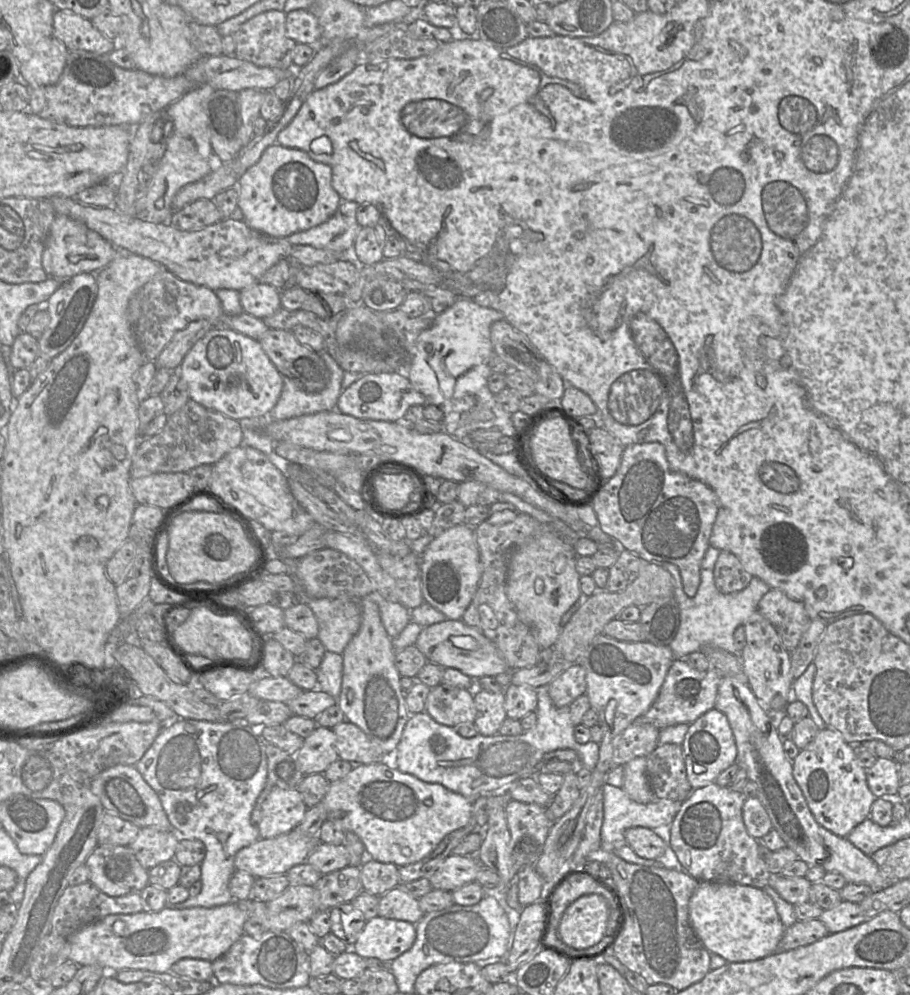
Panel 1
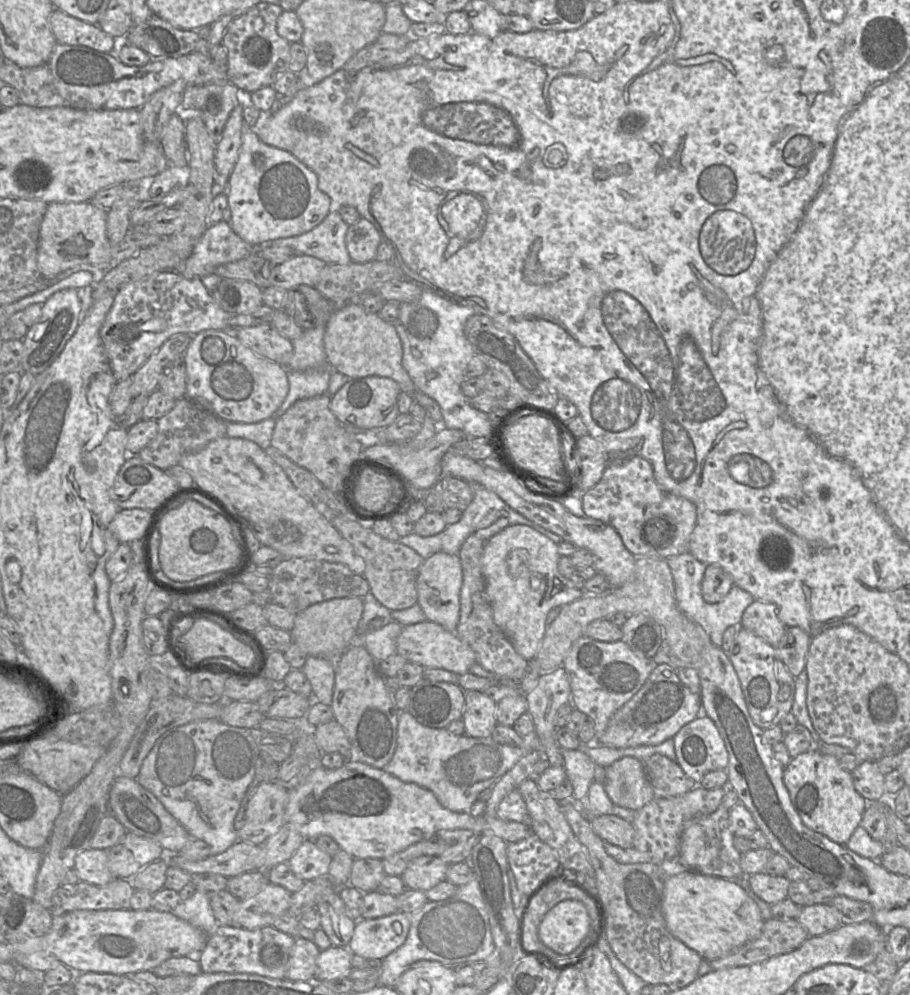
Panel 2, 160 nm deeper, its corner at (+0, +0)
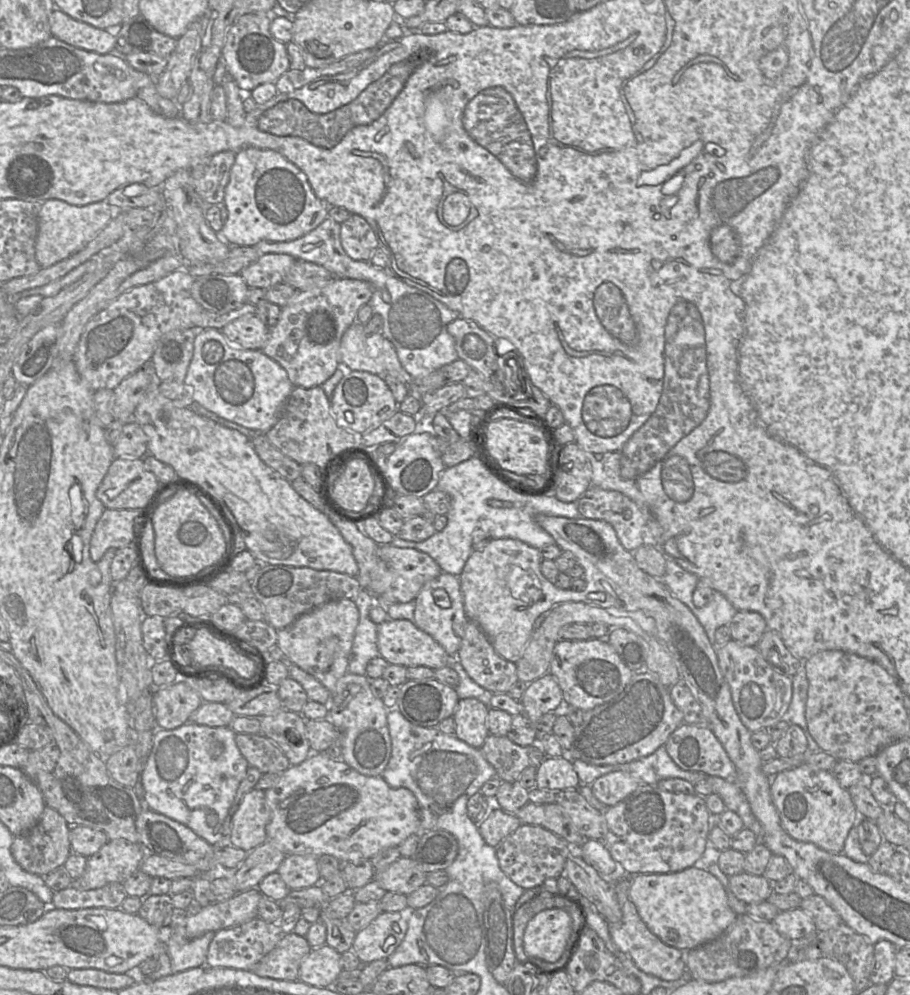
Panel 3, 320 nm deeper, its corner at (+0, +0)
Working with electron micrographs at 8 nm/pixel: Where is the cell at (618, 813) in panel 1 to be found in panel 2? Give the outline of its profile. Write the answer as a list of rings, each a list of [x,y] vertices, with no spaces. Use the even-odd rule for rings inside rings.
[[[593,781],[585,800],[578,802],[579,809],[586,815],[614,815],[632,823],[635,811],[614,804],[605,791],[602,783]]]

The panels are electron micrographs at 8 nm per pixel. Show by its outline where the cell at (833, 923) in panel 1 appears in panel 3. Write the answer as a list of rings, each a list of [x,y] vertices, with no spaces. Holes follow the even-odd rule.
[[[795,908],[787,911],[780,911],[772,922],[776,930],[796,941],[817,932],[813,918],[804,910]]]

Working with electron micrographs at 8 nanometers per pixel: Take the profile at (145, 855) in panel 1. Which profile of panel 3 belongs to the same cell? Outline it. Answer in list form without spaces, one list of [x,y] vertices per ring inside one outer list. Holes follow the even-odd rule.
[[[124,839],[108,841],[87,859],[83,875],[73,880],[70,886],[85,891],[110,883],[123,883],[140,869],[146,855],[141,844]]]

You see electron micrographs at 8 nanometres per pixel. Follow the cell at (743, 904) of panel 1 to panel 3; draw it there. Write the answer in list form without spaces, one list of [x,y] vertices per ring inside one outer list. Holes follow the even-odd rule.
[[[694,867],[674,873],[634,875],[629,897],[648,929],[665,944],[683,952],[717,938],[737,917],[728,904],[727,894],[721,882],[710,872]]]

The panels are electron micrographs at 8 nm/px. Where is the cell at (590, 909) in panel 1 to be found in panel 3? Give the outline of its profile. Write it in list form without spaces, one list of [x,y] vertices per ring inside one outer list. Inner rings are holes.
[[[561,908],[544,910],[527,924],[523,935],[523,949],[529,962],[537,967],[557,962],[570,940],[571,925],[567,912]]]

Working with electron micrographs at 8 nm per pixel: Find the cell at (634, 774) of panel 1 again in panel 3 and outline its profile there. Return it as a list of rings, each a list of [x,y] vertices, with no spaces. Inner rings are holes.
[[[624,771],[607,773],[592,784],[594,796],[606,806],[614,806],[632,794],[640,785],[647,785],[639,778]]]

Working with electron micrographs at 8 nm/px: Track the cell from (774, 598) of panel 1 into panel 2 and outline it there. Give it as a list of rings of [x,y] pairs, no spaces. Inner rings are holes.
[[[754,600],[742,615],[740,626],[753,632],[775,647],[781,640],[786,626],[780,621],[777,607],[768,602]]]

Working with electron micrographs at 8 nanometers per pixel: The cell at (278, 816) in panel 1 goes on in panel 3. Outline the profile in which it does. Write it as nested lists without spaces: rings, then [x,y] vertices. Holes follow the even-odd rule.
[[[252,789],[244,796],[232,818],[230,844],[249,853],[267,840],[266,827],[269,820],[270,810],[265,791]]]

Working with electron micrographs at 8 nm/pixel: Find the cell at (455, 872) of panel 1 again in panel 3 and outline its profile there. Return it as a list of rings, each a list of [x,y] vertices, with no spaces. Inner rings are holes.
[[[400,857],[387,868],[375,871],[374,880],[387,892],[408,895],[426,883],[427,873],[410,857]]]

